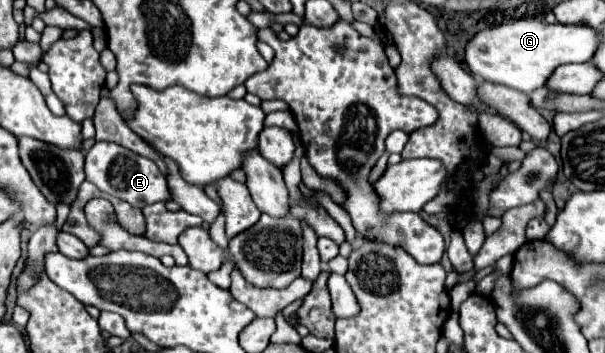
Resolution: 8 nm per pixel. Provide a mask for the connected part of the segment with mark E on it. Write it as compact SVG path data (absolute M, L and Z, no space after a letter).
M96 142L90 152L86 154L86 180L98 186L102 192L116 196L136 208L144 208L154 202L168 202L172 200L172 194L168 190L164 174L158 170L158 166L140 154L134 154L132 150L114 144L114 142Z

